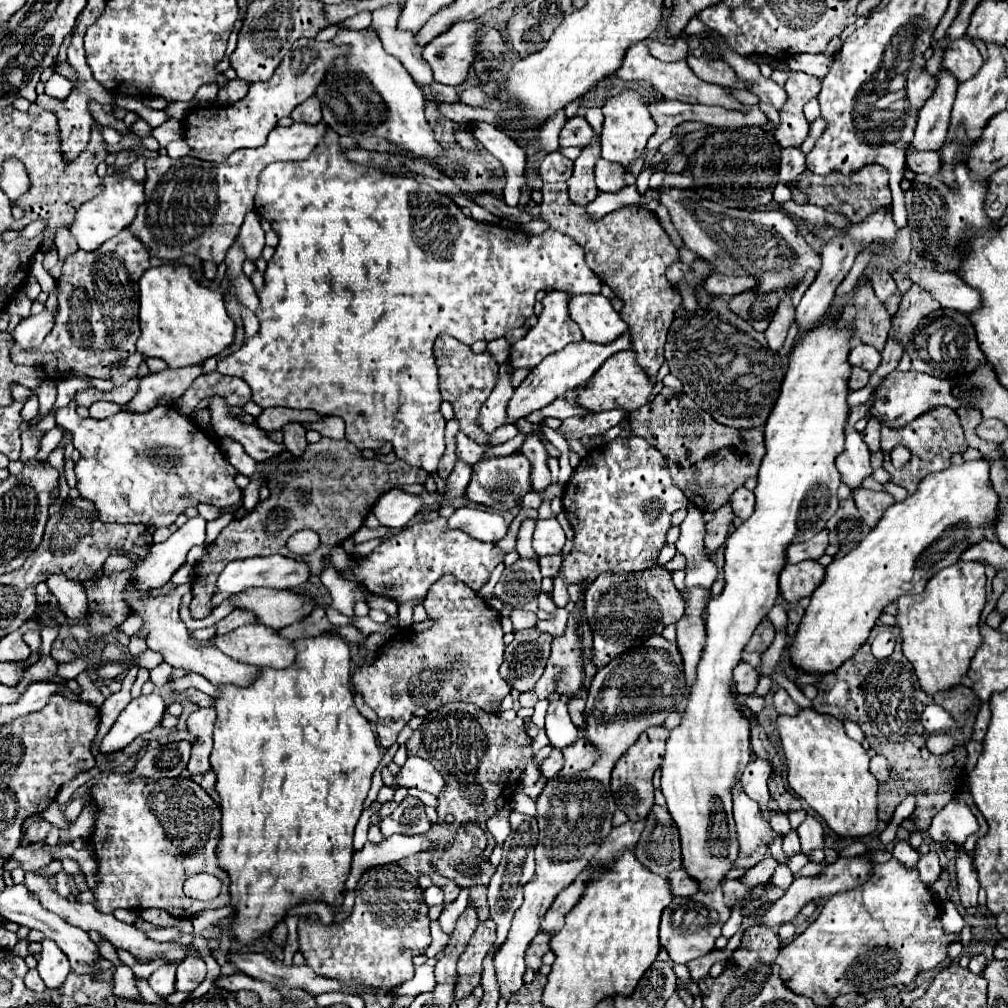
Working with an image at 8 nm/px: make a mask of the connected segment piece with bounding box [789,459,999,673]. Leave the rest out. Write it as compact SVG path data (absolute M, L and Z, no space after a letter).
M977 459L927 475L913 495L901 503L891 505L889 511L885 511L877 527L871 529L859 547L841 559L833 559L833 563L825 567L825 577L813 591L811 603L805 609L795 639L789 647L789 661L793 667L801 669L803 673L833 673L841 663L851 659L861 645L867 643L871 629L877 625L877 619L889 603L897 601L901 595L921 593L925 589L925 583L937 571L957 563L959 555L965 549L983 539L985 529L995 527L999 497L993 493L989 467L991 463L987 459Z

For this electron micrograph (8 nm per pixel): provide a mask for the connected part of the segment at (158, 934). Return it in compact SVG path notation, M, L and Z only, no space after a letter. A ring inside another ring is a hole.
M175 926L157 928L157 929L147 931L147 937L160 942L174 940L179 934L180 931Z

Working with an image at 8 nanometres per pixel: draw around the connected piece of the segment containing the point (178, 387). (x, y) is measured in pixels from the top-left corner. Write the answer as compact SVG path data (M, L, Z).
M201 365L165 369L161 373L149 373L141 377L135 397L127 403L127 411L145 413L161 403L173 405L199 375L201 375Z

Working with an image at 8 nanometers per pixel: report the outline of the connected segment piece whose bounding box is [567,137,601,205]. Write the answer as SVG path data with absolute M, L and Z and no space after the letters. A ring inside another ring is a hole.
M595 137L593 145L585 147L579 159L575 159L573 175L567 181L571 203L587 205L599 195L599 189L595 187L595 177L593 177L593 167L595 167L595 161L599 159L599 153L601 153L601 145L599 145L599 137Z

